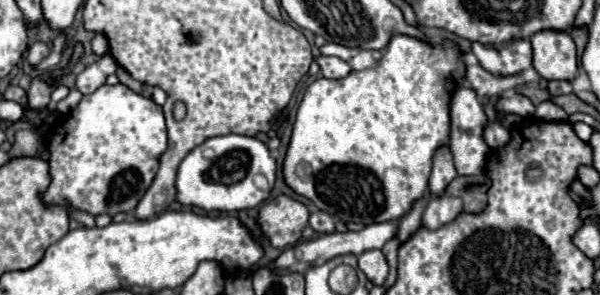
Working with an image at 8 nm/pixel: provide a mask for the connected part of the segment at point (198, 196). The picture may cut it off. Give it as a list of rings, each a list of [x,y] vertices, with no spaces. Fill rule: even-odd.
[[[226,134],[206,140],[204,144],[196,146],[178,166],[176,174],[176,200],[182,206],[196,206],[206,212],[238,212],[260,206],[274,186],[276,178],[276,162],[270,156],[266,144],[258,138]],[[264,174],[268,186],[258,188],[254,178]]]

